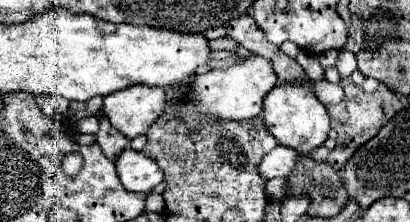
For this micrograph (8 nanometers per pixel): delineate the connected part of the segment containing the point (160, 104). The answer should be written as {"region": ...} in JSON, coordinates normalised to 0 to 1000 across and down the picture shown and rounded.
{"region":[[[351,374],[254,437],[259,527],[312,626],[356,608],[366,563],[395,518],[400,482],[405,410],[390,392],[351,392]]]}

